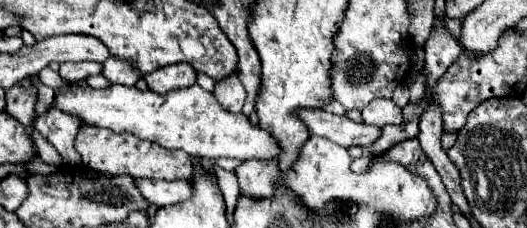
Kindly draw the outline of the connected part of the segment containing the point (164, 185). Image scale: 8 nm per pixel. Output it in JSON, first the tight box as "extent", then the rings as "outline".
{"extent":[134,178,192,206],"outline":[[[134,178],[140,194],[148,198],[148,202],[156,206],[168,206],[176,202],[184,202],[192,194],[192,186],[188,180],[150,180],[150,178]]]}

